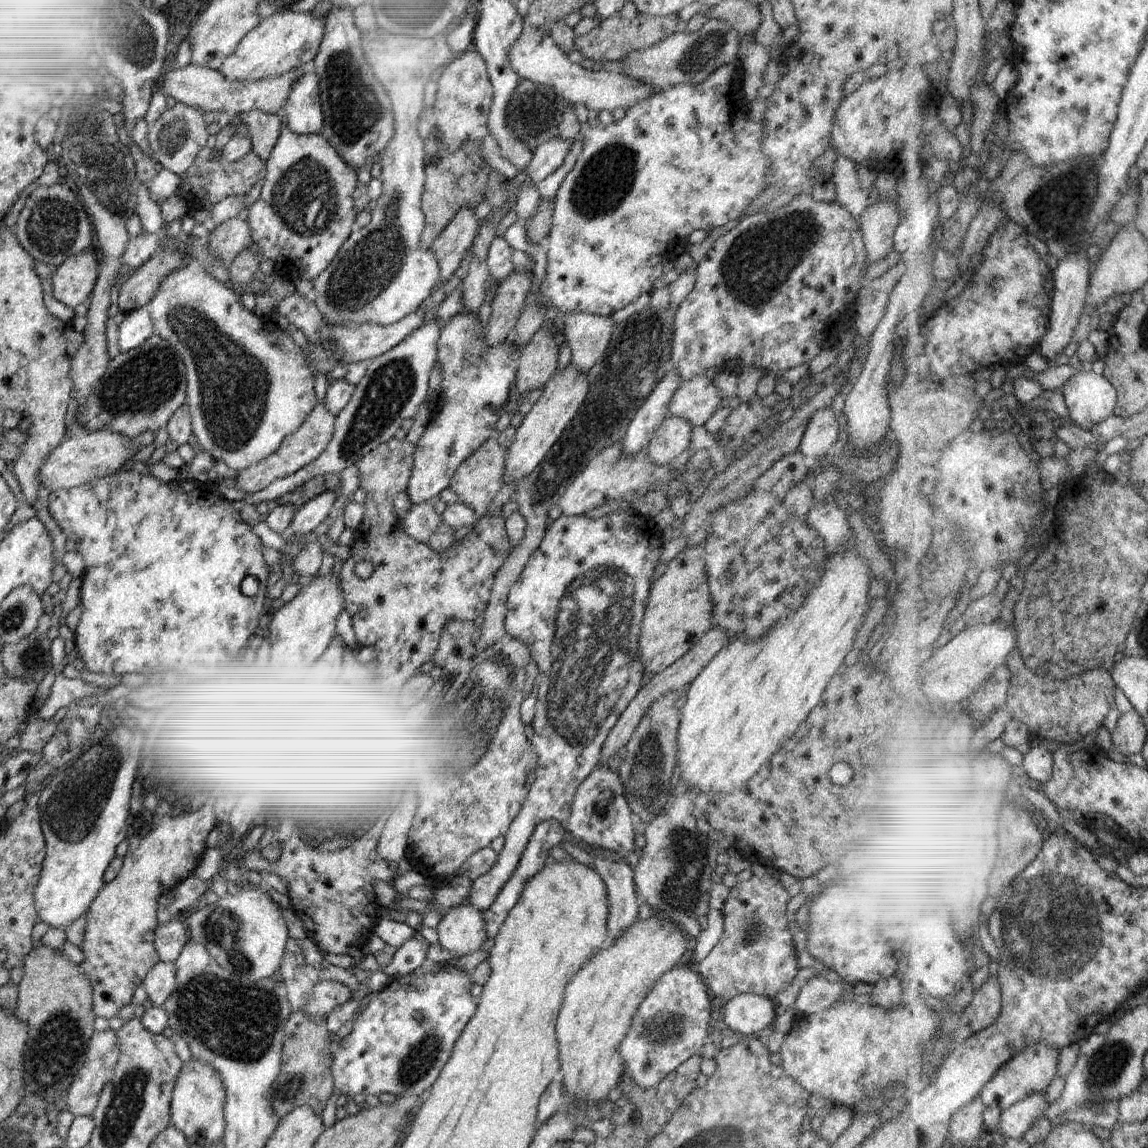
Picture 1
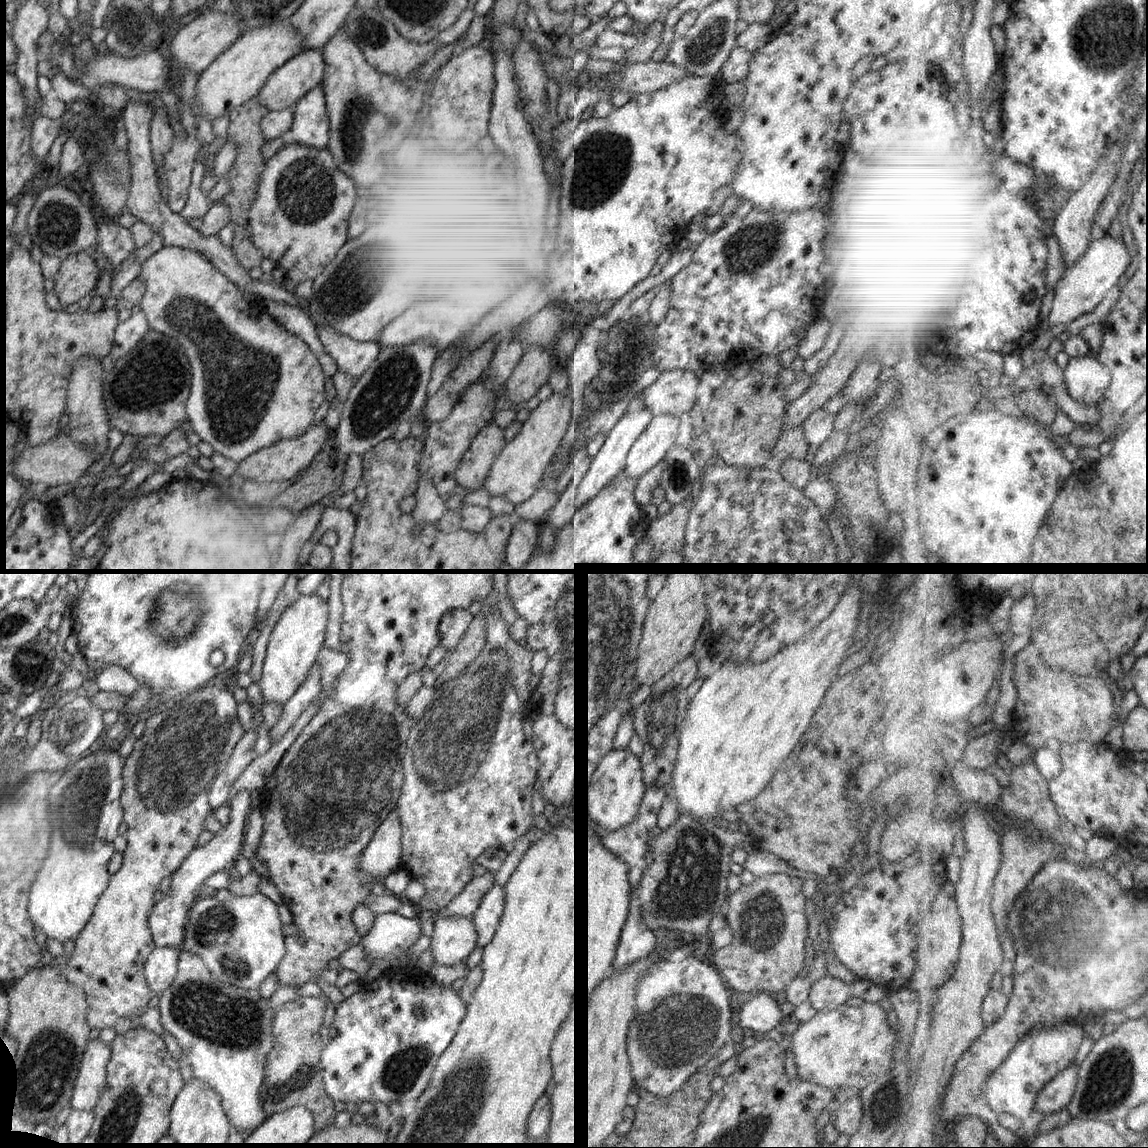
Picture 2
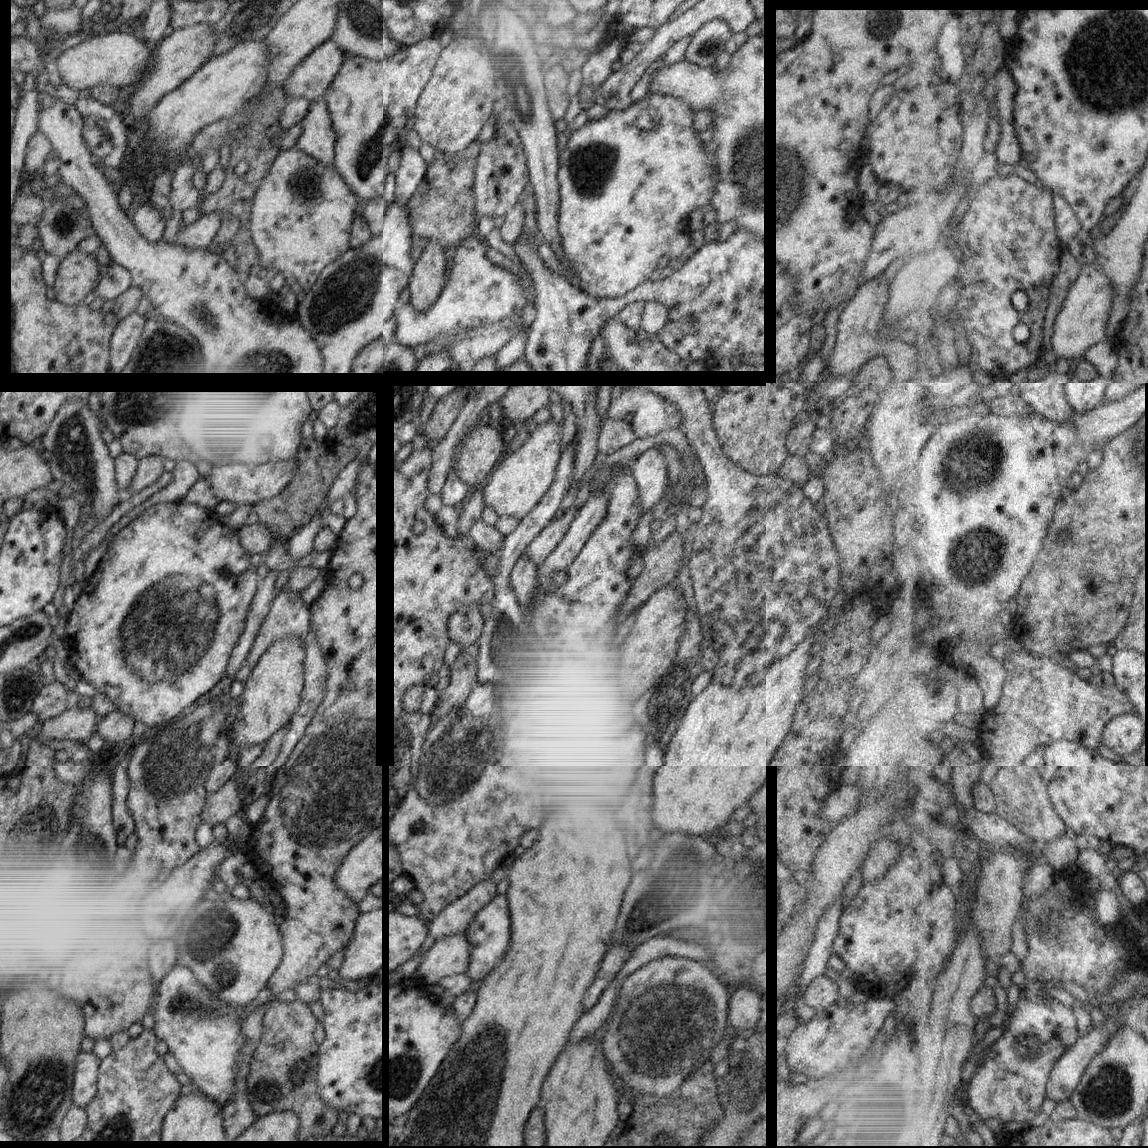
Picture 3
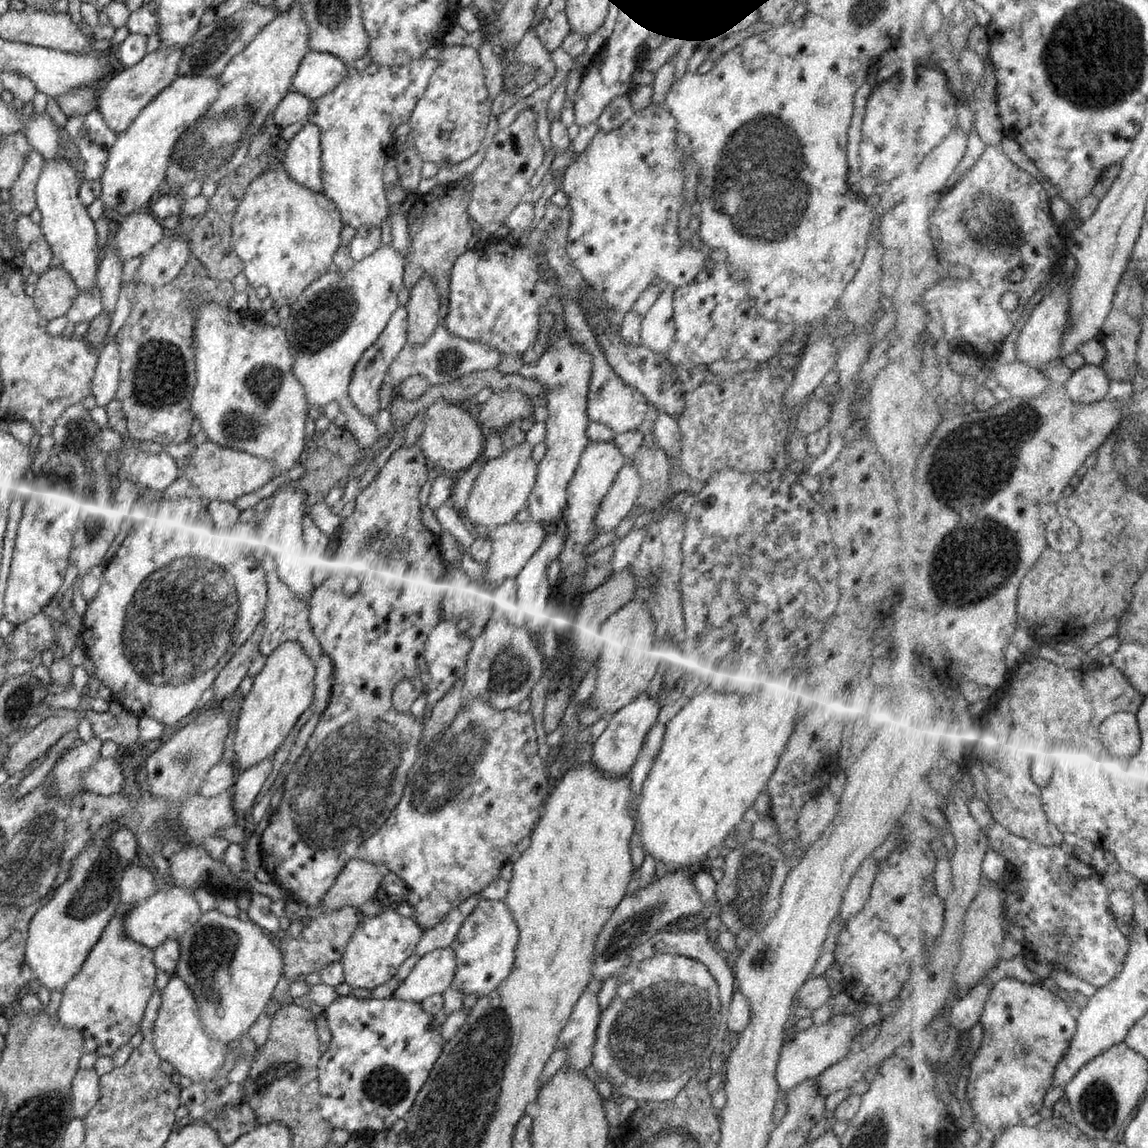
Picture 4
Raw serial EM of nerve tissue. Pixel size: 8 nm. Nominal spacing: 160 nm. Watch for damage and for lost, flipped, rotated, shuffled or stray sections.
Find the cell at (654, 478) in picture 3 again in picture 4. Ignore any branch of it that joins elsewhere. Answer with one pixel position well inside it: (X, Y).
(624, 493)

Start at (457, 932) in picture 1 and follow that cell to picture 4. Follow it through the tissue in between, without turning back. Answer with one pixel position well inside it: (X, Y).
(436, 972)

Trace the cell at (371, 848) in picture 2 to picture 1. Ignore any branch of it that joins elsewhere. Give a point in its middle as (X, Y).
(392, 846)

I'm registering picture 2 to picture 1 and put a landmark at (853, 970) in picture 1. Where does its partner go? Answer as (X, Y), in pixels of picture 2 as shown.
(866, 969)

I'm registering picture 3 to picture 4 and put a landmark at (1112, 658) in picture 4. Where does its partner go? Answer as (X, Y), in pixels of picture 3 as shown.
(1113, 659)

